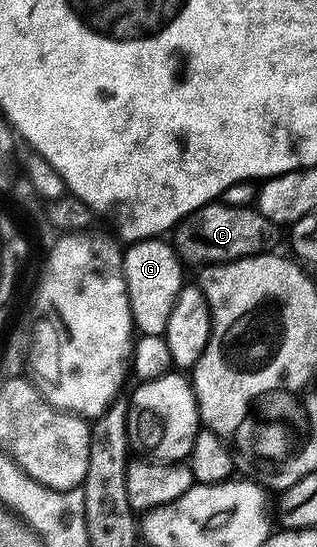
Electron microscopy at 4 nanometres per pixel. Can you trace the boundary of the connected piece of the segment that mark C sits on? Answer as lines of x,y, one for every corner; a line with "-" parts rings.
219,200
207,202
192,214
187,214
174,227
174,249
185,263
215,264
237,262
240,258
253,259
258,254
272,252
280,242
281,227
266,220
262,212
249,206
227,206

